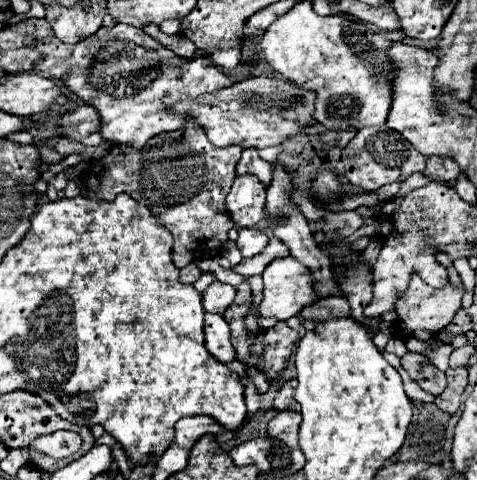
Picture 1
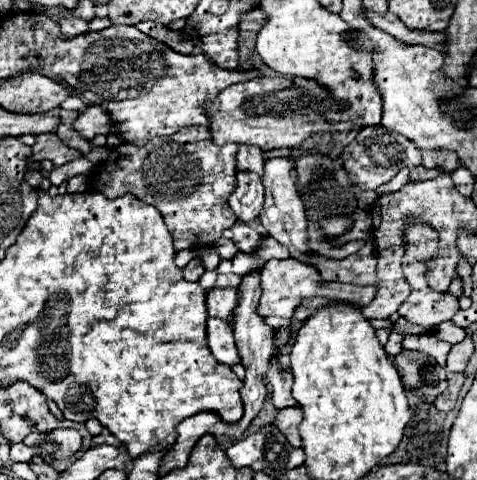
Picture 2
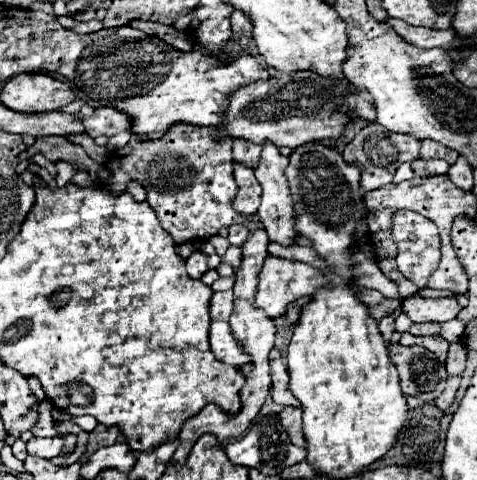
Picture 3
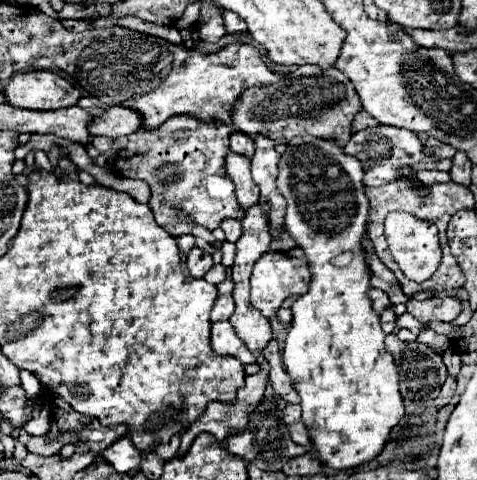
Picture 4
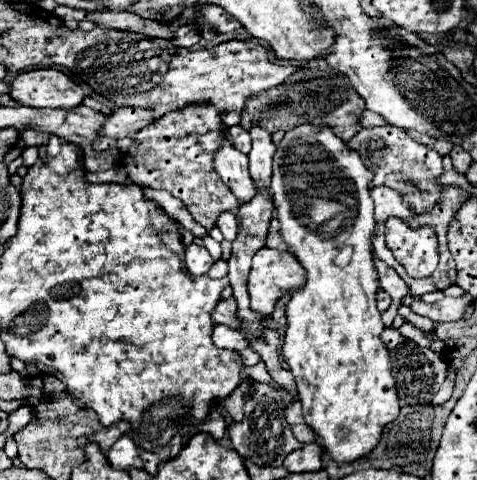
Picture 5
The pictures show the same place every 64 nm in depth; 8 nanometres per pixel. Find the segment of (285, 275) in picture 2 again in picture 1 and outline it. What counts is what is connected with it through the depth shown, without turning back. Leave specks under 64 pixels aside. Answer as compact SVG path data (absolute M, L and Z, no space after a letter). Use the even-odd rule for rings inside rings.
M292 256L272 260L266 266L262 278L264 278L264 300L260 304L260 314L264 318L272 316L276 320L288 320L290 316L298 316L302 312L302 308L306 308L314 302L316 290L312 284L312 272Z

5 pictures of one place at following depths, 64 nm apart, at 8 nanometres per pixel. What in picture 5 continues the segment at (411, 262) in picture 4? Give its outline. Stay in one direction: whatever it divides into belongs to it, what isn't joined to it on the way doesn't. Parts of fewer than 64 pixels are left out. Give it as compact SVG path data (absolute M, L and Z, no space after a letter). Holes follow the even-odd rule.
M392 216L386 220L386 244L412 278L426 278L438 266L436 232L428 226L412 228Z

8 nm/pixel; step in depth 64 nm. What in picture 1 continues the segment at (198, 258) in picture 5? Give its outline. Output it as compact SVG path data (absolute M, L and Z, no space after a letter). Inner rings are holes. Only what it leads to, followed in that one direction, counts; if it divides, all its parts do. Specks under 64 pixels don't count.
M190 262L188 266L184 266L182 270L180 270L180 282L184 282L184 284L192 284L192 282L196 282L200 278L200 268L194 264L194 262Z

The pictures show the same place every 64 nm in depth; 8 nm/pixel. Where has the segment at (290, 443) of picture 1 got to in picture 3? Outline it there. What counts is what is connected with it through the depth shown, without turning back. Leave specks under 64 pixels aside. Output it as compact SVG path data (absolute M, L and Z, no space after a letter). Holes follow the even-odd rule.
M286 406L278 414L278 420L284 426L284 430L288 432L288 438L290 438L292 444L296 444L296 446L304 446L306 444L304 434L302 434L302 408Z

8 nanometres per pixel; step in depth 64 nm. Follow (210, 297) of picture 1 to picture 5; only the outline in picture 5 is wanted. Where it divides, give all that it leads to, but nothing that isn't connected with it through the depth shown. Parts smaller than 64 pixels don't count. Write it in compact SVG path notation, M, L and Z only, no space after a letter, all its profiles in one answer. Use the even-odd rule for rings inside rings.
M222 298L212 312L212 320L216 324L228 324L230 328L238 328L240 322L236 318L236 300L234 298Z

